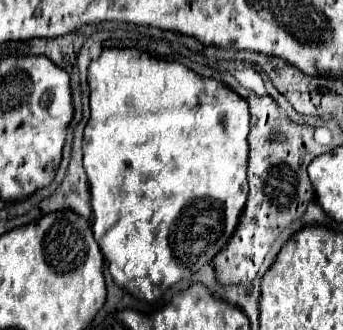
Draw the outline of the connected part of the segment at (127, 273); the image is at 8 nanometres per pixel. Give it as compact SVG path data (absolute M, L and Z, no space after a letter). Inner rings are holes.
M103 49L101 57L95 59L89 67L89 89L91 89L91 119L85 127L83 139L83 165L89 177L91 187L91 209L93 209L93 235L99 243L103 257L109 265L113 281L129 291L133 297L143 301L159 299L173 283L189 279L197 273L205 263L209 263L231 239L241 211L247 201L247 133L249 133L249 107L247 101L237 95L225 83L193 73L181 63L159 61L151 53L143 53L137 49Z

